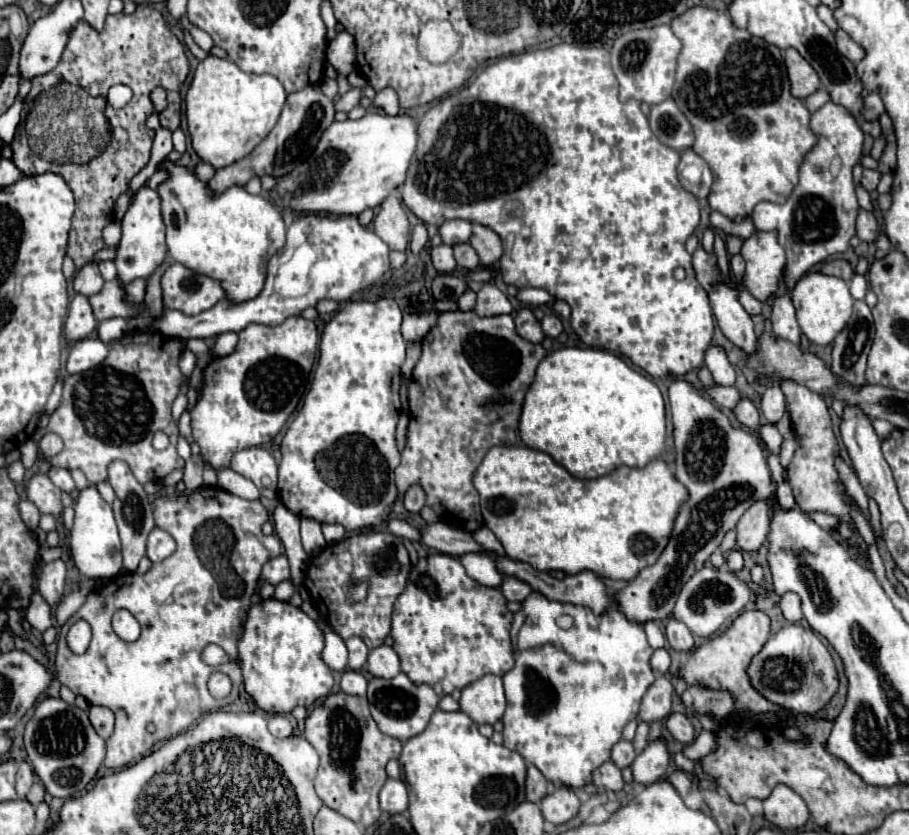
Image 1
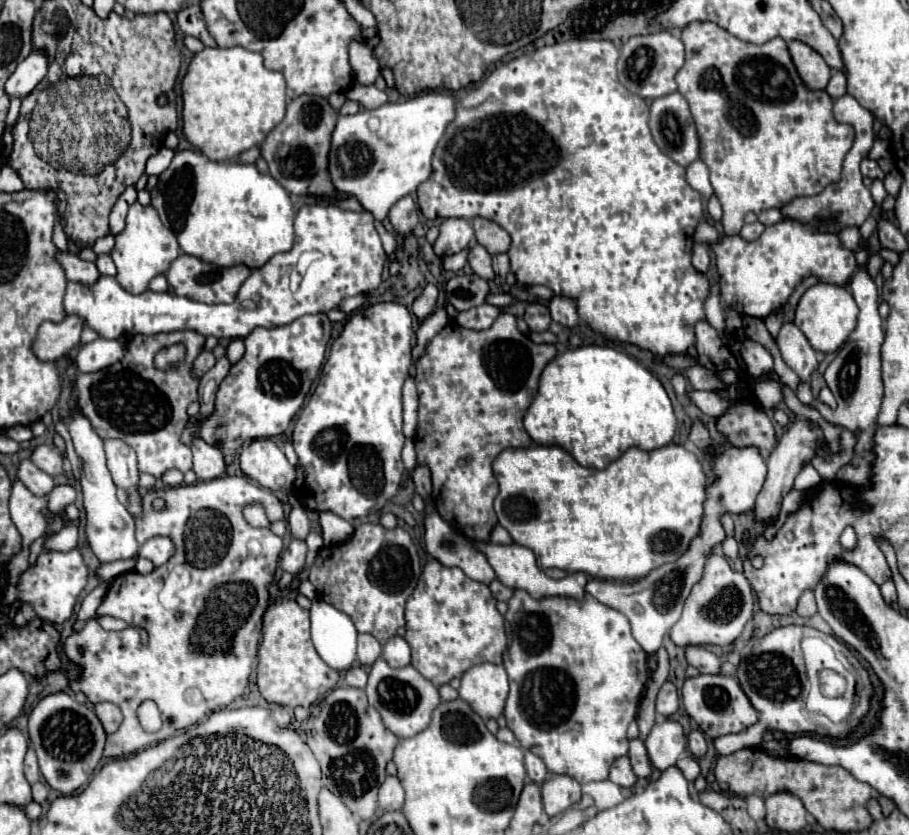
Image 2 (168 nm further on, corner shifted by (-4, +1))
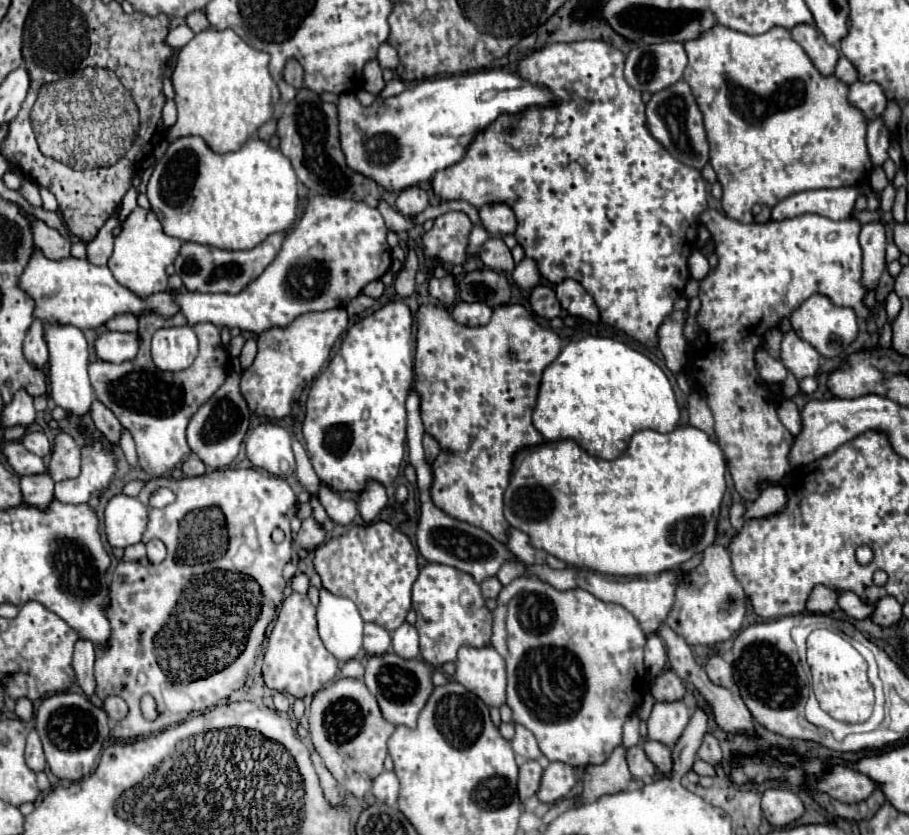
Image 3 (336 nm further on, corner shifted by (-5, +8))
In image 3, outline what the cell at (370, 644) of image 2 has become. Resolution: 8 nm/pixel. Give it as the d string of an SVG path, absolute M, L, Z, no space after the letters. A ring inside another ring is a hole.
M365 624L365 638L363 638L363 648L369 654L385 654L391 648L391 636L387 630L383 630L377 624Z

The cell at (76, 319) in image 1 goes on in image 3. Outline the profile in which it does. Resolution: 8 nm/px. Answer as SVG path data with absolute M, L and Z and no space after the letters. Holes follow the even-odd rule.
M35 320L27 332L25 344L23 344L23 352L25 358L35 364L37 368L43 368L49 362L49 350L47 350L47 342L45 342L45 322L43 320Z

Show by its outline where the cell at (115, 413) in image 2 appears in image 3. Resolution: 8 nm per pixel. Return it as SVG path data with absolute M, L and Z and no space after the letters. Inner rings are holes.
M149 314L139 318L139 352L133 360L111 364L111 362L91 362L89 364L89 378L93 386L95 398L107 406L113 414L117 414L117 420L123 428L127 428L135 440L137 456L141 468L149 476L163 476L171 472L177 464L181 464L187 454L191 454L187 440L185 440L185 428L195 414L195 410L211 398L211 394L223 384L223 378L227 374L227 352L221 348L219 328L215 324L195 324L193 330L199 338L199 354L195 362L181 372L171 372L171 386L169 386L169 374L161 372L149 352L151 336L159 328L171 328L171 326L185 326L187 320L183 314L177 314L175 318L159 318L157 314Z

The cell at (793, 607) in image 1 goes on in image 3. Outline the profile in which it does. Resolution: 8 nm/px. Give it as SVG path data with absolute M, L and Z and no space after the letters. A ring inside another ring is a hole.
M815 586L807 598L807 612L829 614L837 606L837 594L827 586Z

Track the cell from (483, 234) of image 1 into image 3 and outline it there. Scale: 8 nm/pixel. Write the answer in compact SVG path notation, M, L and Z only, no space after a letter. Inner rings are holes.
M485 204L483 208L479 208L479 218L481 218L483 228L491 236L513 234L517 226L513 210L505 204Z

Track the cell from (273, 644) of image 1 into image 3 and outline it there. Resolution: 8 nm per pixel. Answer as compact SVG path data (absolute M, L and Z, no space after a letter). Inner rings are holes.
M293 592L281 604L277 622L269 634L267 650L263 656L263 680L265 686L277 692L287 692L293 698L305 698L317 694L325 684L329 684L339 670L339 662L329 654L319 640L315 606L305 594Z

